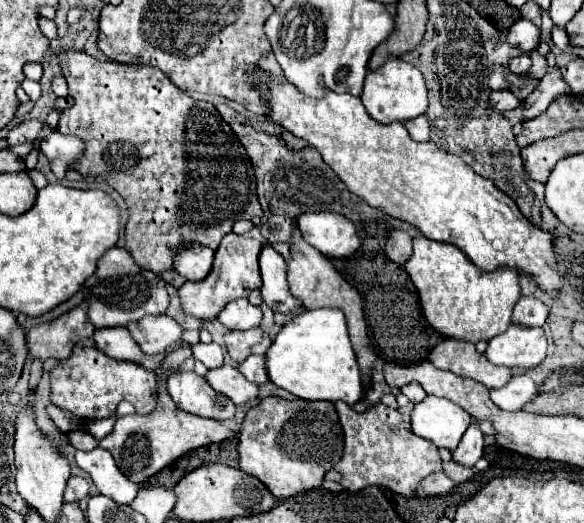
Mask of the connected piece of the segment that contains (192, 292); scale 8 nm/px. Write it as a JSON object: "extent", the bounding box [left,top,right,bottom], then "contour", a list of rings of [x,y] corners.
{"extent":[178,232,262,320],"contour":[[[230,232],[226,238],[222,238],[222,242],[216,250],[210,274],[202,282],[184,282],[178,288],[184,312],[192,314],[200,320],[214,320],[214,318],[218,318],[220,310],[228,302],[238,300],[238,298],[248,298],[252,290],[258,290],[262,286],[260,268],[258,268],[260,250],[262,250],[262,242],[248,238],[248,236],[238,236],[238,234]]]}

